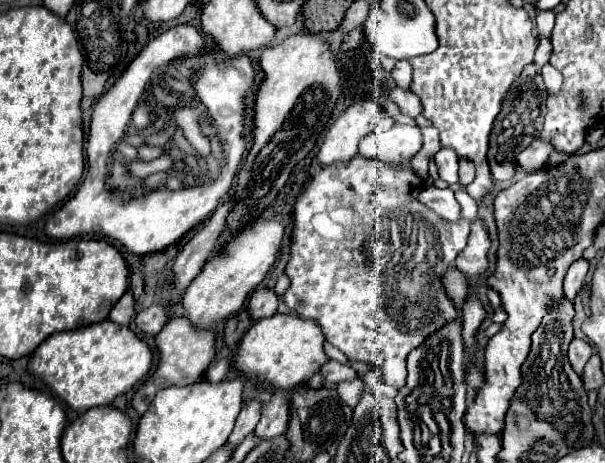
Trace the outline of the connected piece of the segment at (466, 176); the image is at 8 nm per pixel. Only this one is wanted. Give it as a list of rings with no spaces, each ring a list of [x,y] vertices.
[[[461,158],[461,162],[459,162],[459,186],[461,188],[467,188],[473,182],[473,176],[475,176],[473,162]]]

